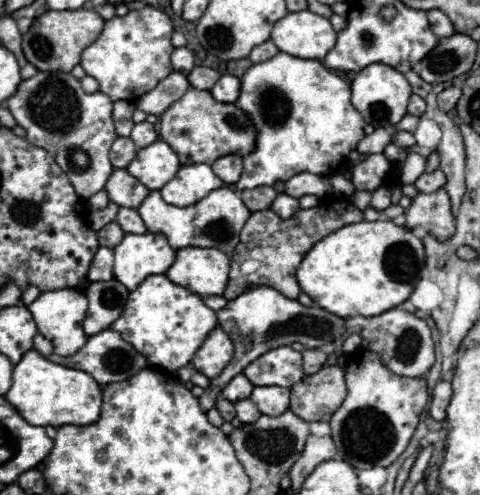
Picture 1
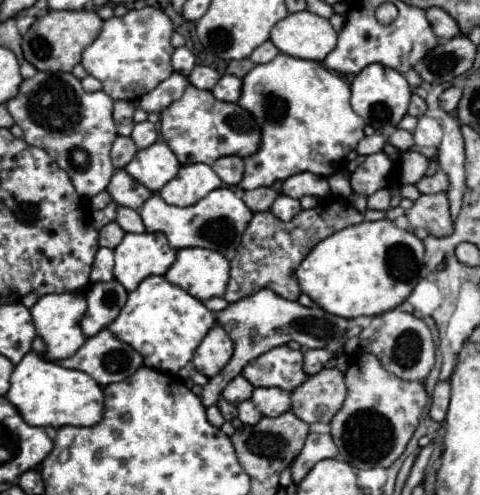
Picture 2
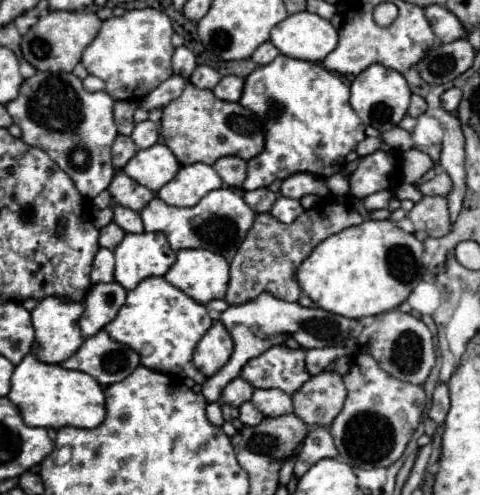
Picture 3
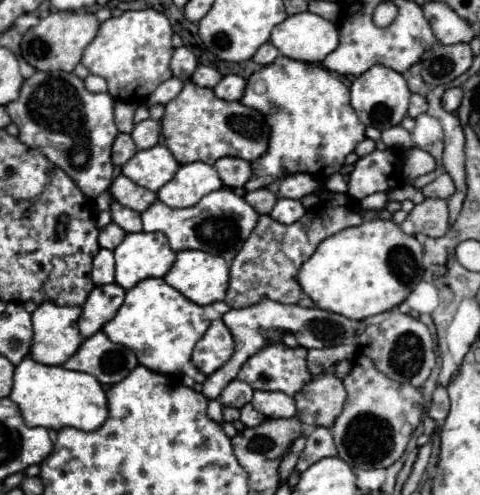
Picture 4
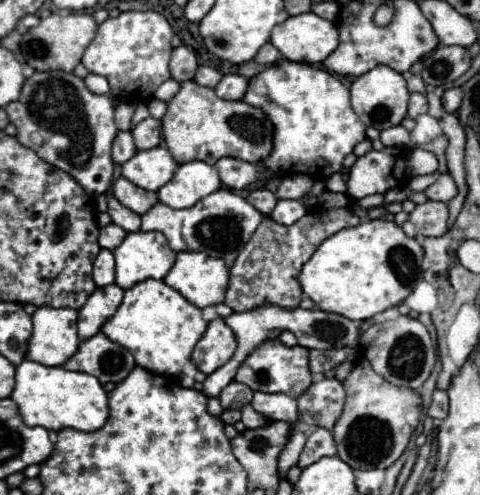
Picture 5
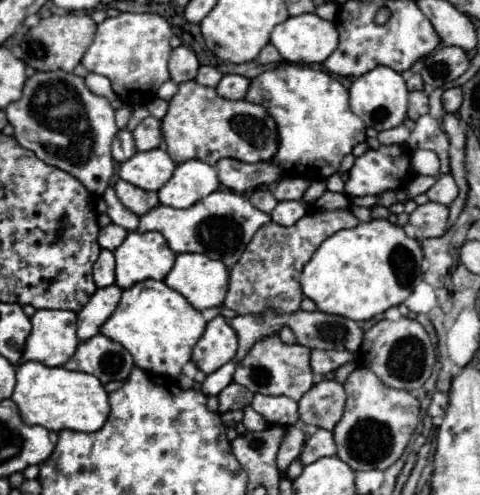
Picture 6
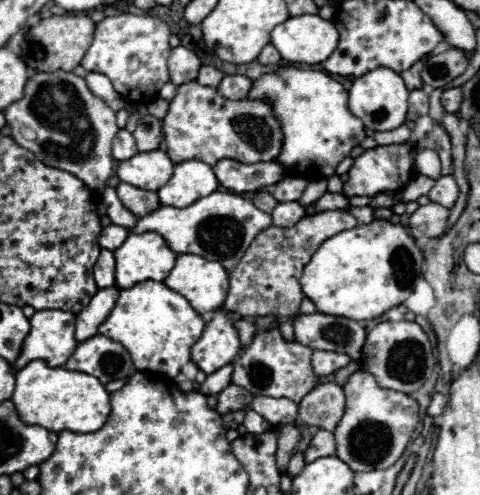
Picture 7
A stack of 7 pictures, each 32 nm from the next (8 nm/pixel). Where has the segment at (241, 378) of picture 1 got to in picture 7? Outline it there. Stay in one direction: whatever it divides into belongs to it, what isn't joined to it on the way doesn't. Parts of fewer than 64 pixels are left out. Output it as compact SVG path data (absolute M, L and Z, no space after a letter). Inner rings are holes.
M230 384L218 394L216 412L218 414L228 414L228 412L234 412L234 410L244 410L252 402L252 398L254 396L246 388Z

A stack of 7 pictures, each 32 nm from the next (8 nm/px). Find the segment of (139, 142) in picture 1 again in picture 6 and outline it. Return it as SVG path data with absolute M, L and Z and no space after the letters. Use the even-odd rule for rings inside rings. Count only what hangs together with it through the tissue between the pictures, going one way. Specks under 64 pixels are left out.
M148 116L148 118L144 118L144 120L136 126L136 130L134 130L132 134L134 134L134 140L136 140L136 148L138 148L138 150L158 148L158 146L160 146L160 140L162 140L160 120Z

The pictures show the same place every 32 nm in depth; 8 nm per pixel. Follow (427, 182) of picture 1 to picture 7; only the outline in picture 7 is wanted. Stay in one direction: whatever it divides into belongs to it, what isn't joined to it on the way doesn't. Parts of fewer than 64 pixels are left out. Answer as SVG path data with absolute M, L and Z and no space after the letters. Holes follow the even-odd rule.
M440 176L434 184L434 188L428 192L428 198L432 202L438 202L446 208L452 208L452 204L458 198L458 184L452 176Z

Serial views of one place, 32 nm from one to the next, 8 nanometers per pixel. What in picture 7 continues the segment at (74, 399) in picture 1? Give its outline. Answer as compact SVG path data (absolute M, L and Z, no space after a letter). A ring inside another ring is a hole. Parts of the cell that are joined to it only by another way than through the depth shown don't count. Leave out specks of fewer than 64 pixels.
M42 360L28 362L16 372L16 390L12 402L20 412L24 424L38 424L50 432L96 432L104 426L110 414L110 396L106 388L84 372L70 372L66 368L50 368Z

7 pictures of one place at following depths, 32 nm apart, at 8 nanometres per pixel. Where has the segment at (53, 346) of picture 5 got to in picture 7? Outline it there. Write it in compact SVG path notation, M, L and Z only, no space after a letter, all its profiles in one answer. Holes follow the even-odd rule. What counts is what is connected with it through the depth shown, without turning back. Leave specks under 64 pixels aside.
M38 310L32 318L32 330L14 368L20 370L32 360L44 360L48 366L64 366L78 346L74 336L76 316L64 310Z

